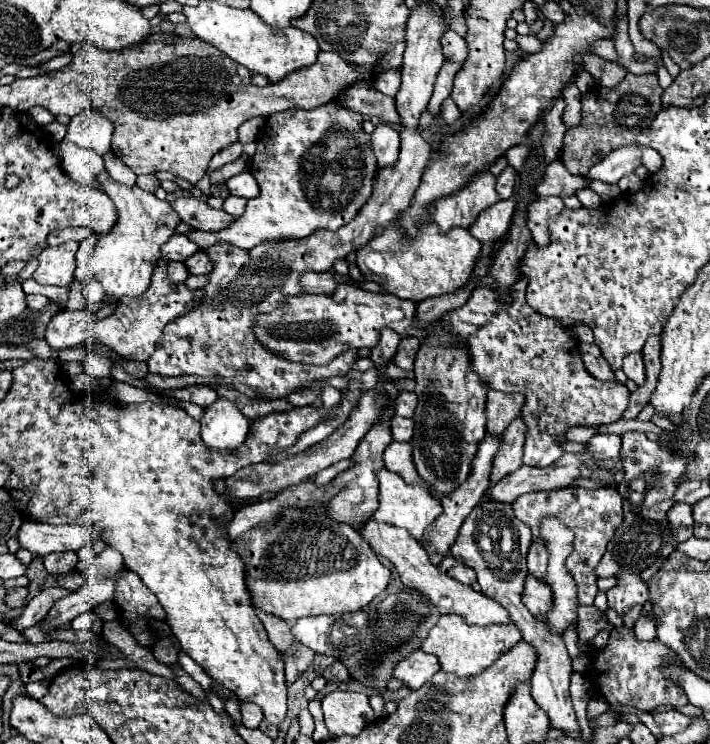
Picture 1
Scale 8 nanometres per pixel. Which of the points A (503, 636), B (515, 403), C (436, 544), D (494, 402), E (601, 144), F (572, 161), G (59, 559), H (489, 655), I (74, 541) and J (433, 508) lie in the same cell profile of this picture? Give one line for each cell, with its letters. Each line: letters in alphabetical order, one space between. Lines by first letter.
A H
B D
C
E F
G
I
J

